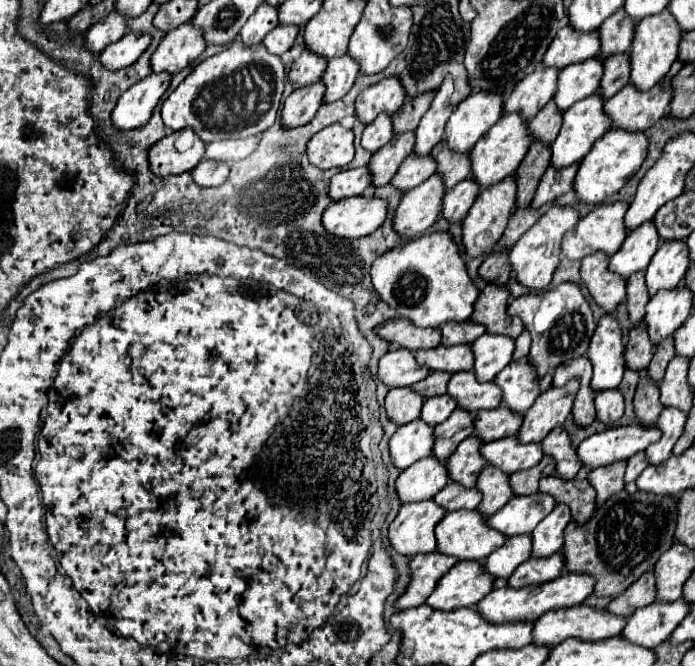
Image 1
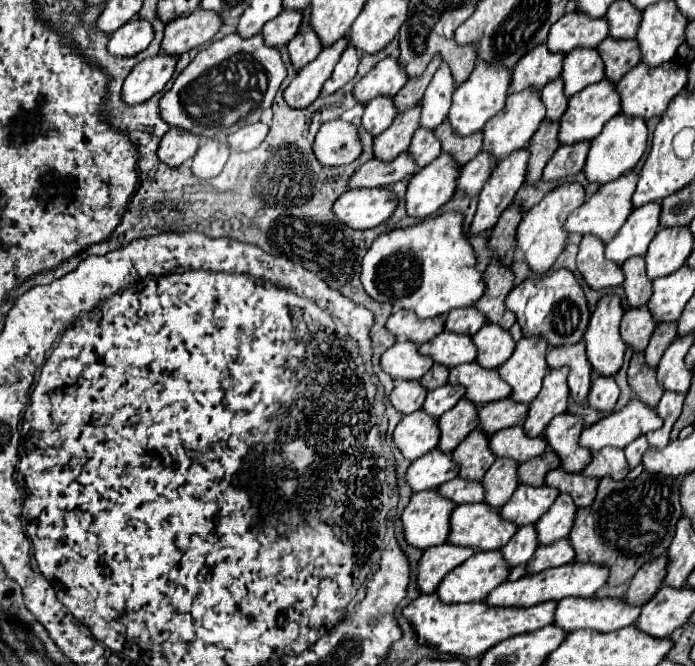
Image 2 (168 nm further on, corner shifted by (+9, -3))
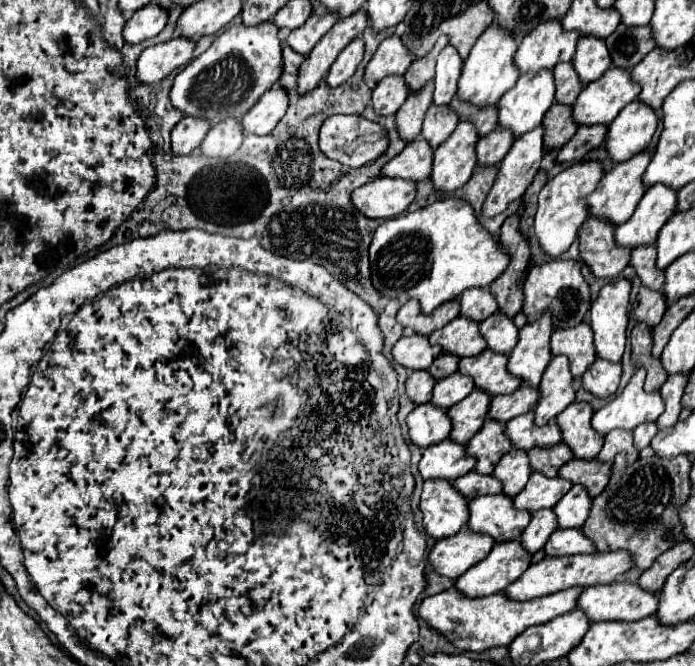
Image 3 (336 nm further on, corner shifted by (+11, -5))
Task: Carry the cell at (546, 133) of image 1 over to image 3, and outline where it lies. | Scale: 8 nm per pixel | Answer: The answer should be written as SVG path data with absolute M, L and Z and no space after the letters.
M564 62L564 64L556 66L556 70L552 70L552 72L554 72L554 84L556 84L556 102L572 106L582 90L580 82L576 82L572 64Z

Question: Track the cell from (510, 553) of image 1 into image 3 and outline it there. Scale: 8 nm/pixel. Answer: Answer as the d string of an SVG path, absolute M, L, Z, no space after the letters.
M538 510L536 514L532 514L530 524L526 526L526 530L520 536L522 548L528 554L542 550L542 546L548 542L554 530L556 530L556 516L552 514L552 510Z

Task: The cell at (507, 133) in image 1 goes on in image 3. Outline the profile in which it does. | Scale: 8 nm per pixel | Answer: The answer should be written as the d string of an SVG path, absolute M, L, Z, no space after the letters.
M546 70L544 74L520 74L516 86L504 94L504 98L498 102L498 126L502 130L510 130L514 138L534 130L540 126L542 116L554 102L554 82L552 72Z

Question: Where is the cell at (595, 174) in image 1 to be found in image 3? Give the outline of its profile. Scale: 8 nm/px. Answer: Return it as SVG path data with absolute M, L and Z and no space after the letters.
M634 100L620 110L620 114L610 122L606 134L606 152L612 164L626 162L636 154L644 152L656 132L658 116L652 108Z

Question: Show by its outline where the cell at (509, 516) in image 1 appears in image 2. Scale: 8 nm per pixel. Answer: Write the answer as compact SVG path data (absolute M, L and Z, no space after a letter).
M520 484L512 498L500 508L502 518L516 522L518 526L534 524L540 520L540 516L552 506L552 502L558 498L558 490L550 486L528 486Z

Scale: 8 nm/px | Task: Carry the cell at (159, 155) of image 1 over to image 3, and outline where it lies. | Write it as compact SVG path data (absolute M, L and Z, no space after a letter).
M184 116L172 130L172 154L184 156L184 154L192 154L204 140L206 132L208 132L210 124L200 120L200 118L188 118Z

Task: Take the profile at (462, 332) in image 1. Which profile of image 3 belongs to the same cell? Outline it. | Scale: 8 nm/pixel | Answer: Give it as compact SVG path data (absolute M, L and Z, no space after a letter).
M466 290L460 298L460 316L482 322L496 312L496 300L490 290Z

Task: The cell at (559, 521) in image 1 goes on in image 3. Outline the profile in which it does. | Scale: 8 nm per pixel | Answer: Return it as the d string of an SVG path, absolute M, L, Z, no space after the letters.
M572 486L552 508L558 520L558 528L580 528L588 518L590 502L592 498L588 498L584 486Z

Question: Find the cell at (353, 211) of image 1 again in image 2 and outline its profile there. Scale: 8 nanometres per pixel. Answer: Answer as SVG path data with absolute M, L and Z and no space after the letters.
M386 188L348 190L334 202L334 214L356 230L382 224L398 206L398 196Z

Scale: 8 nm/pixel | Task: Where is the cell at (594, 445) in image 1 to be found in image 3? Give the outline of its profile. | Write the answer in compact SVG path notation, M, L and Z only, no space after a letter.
M640 368L620 396L600 408L592 418L592 428L606 436L610 430L634 430L638 424L656 422L664 412L664 402L658 392L644 392L646 370Z

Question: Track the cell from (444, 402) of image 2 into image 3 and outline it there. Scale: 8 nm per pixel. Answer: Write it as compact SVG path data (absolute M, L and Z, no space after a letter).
M460 372L450 374L448 378L436 382L432 404L438 406L438 408L448 410L454 404L458 404L460 400L464 400L472 390L474 390L474 386L472 386L472 380L470 378L466 378Z

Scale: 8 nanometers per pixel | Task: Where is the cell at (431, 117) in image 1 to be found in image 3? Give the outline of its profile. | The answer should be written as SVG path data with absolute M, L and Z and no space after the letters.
M446 46L440 56L438 56L438 64L436 64L436 76L434 76L434 104L436 106L444 106L448 104L454 94L456 94L456 84L462 72L462 58L458 56L454 46Z

